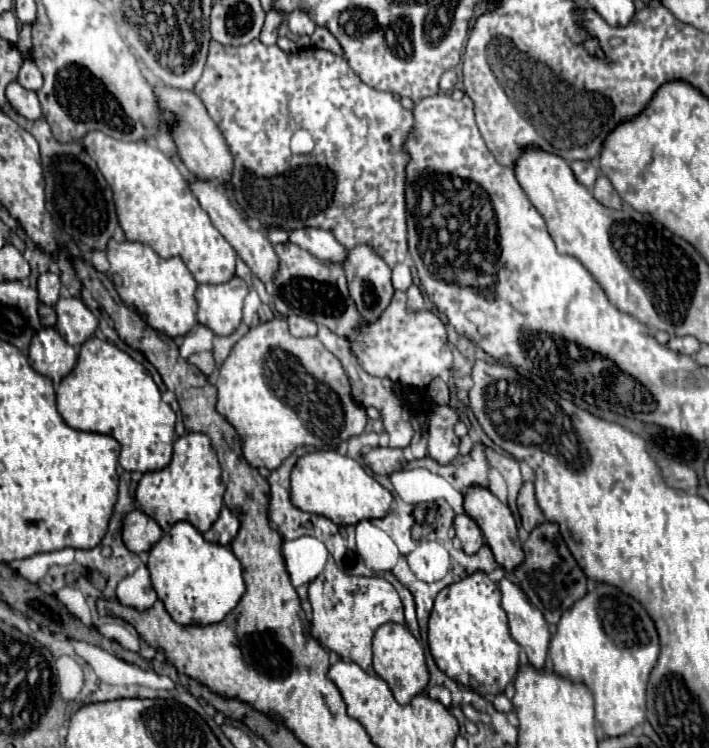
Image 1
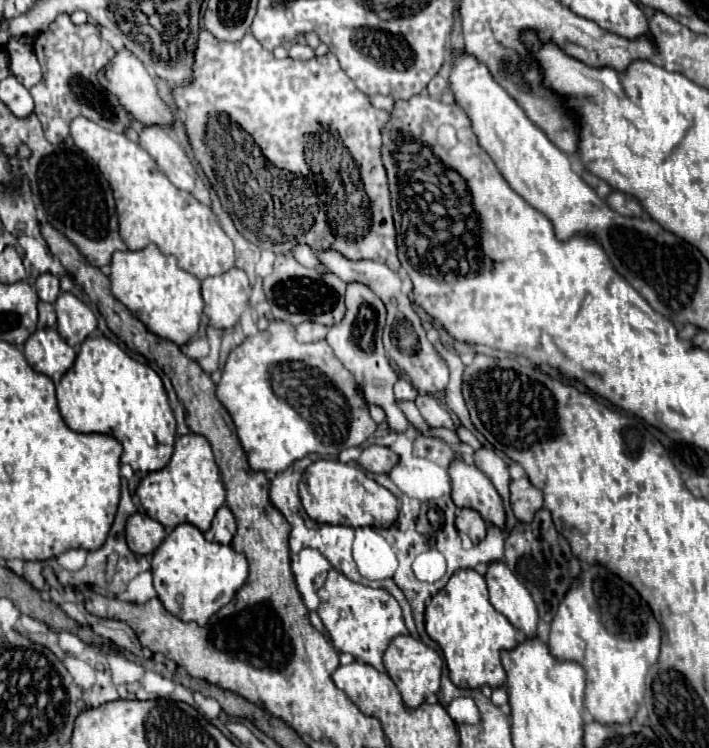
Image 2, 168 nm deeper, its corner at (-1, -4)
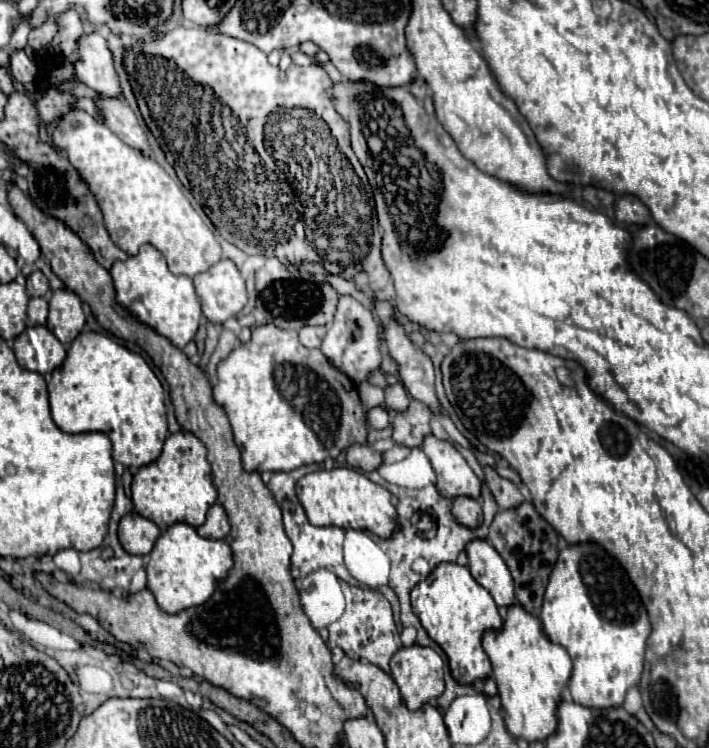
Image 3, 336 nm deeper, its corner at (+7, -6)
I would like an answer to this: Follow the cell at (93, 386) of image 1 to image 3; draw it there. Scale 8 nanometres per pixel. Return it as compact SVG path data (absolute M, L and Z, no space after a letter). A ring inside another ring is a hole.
M82 332L72 342L66 360L58 366L48 382L50 392L50 410L56 426L64 432L104 432L112 440L112 458L124 466L146 466L154 462L160 452L162 444L168 436L168 422L166 422L166 408L164 408L164 390L152 368L146 360L128 350L126 346L118 344L114 338L98 332Z

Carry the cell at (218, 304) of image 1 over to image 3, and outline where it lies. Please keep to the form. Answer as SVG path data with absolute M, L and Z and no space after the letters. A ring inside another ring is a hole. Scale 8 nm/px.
M222 258L210 270L196 274L194 288L202 302L202 314L216 324L236 316L248 302L244 278L228 258Z

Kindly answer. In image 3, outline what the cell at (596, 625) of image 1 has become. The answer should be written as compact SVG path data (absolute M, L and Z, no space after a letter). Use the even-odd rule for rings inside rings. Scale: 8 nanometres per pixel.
M580 542L576 546L570 544L560 550L554 564L554 574L550 574L550 582L544 592L540 620L544 634L552 642L562 644L572 658L574 668L568 680L572 700L590 708L622 706L626 692L640 682L646 638L650 636L650 620L638 596L638 590L630 582L626 570L614 560L614 556L610 556L596 542Z

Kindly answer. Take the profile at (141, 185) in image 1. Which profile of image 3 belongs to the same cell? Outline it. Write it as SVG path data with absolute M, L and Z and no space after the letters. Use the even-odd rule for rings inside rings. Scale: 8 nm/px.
M72 110L60 118L52 132L52 144L58 150L64 150L70 164L82 174L90 192L98 198L110 238L114 238L114 244L128 256L138 254L142 244L152 244L164 254L172 274L184 274L190 278L206 272L222 258L218 240L184 196L180 180L170 178L140 150L126 146L112 130L88 112Z

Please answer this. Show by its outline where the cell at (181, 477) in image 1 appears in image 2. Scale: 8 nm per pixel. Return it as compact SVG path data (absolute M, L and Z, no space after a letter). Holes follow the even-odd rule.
M194 432L176 438L174 454L170 462L162 470L150 472L140 482L136 494L146 514L158 520L168 532L172 532L178 524L184 524L184 522L194 524L198 530L206 532L210 528L210 522L216 510L224 504L224 498L226 498L226 490L222 484L220 470L214 462L212 448L204 436Z

